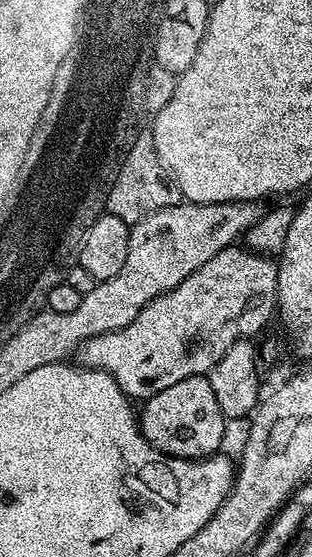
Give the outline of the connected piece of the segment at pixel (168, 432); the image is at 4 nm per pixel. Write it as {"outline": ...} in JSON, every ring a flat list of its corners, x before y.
{"outline":[[202,374,189,376,189,380,180,380,165,388,165,392,157,392,157,396,146,399,142,406,138,419,143,435,161,453,198,460,216,453,222,447,219,445,223,442,228,423,221,412,221,404,217,404,217,396,213,396,210,377]]}

